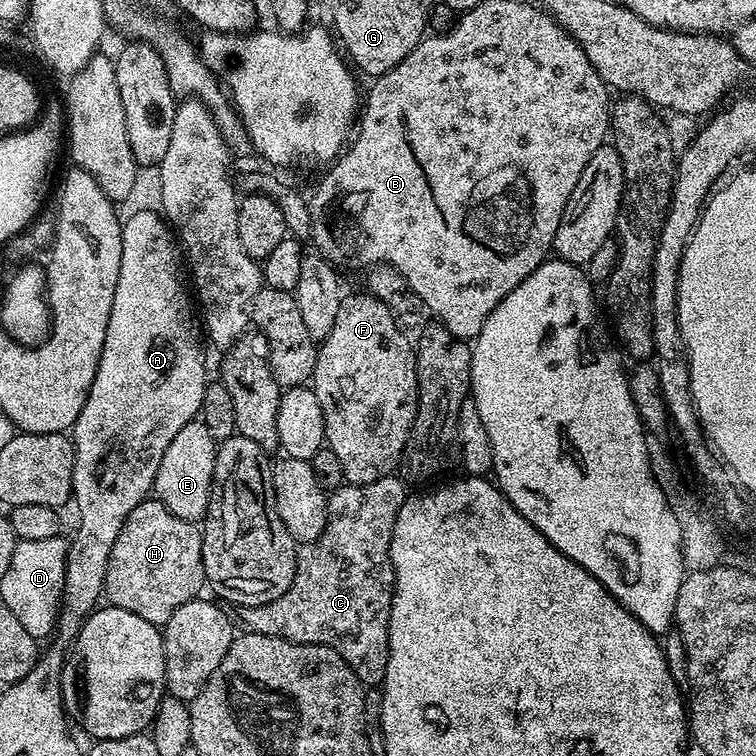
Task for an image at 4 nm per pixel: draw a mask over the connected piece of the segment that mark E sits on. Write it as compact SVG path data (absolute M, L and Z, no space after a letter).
M197 418L186 422L178 435L166 446L166 454L162 454L162 462L158 465L158 474L154 485L155 499L162 501L170 514L178 514L178 518L193 522L203 521L208 512L208 504L212 501L212 479L214 478L214 462L218 441L206 430L204 421Z

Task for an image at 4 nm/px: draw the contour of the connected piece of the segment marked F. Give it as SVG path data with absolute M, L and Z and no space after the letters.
M345 295L338 307L334 326L324 340L319 341L316 365L312 371L310 387L322 406L324 419L324 442L334 450L342 465L342 474L350 484L369 484L378 478L391 476L401 467L404 447L416 417L418 382L416 381L416 354L413 341L407 340L390 310L377 296Z

